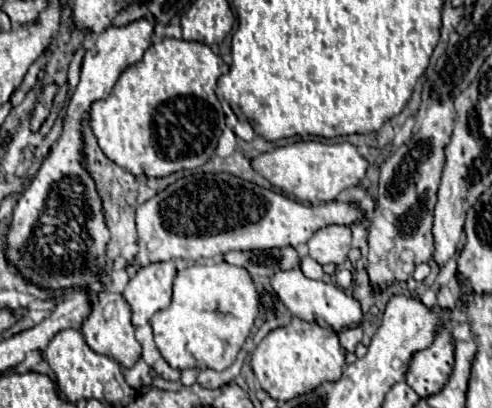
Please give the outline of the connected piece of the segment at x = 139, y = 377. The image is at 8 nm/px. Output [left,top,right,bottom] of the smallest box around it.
[121,358,151,390]

